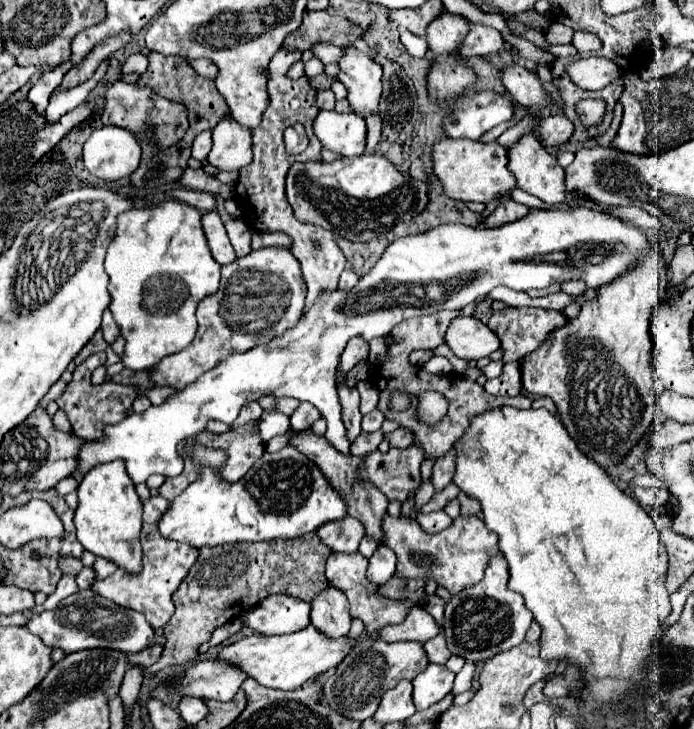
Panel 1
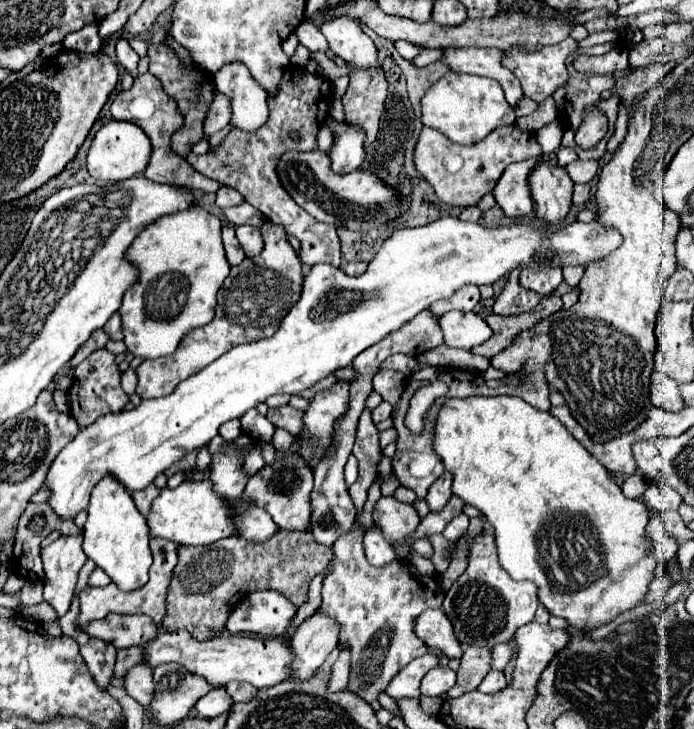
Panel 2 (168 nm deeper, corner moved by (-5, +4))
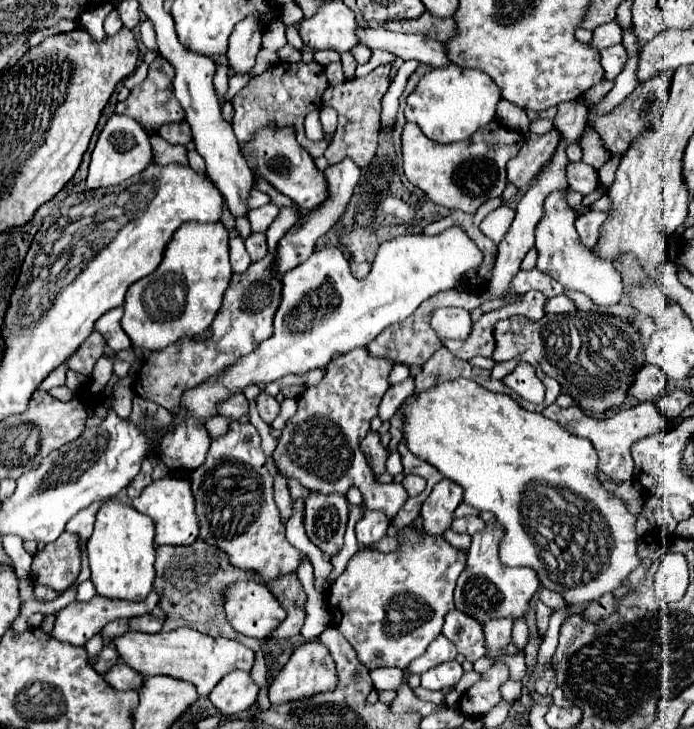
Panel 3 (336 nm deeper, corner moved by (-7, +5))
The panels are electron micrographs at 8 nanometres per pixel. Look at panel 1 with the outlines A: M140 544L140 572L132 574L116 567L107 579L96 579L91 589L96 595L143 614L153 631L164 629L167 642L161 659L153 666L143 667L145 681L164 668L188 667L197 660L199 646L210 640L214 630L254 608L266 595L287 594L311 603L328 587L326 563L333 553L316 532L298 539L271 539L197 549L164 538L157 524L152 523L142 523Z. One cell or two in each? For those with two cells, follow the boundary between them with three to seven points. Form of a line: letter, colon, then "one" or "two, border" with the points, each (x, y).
A: two, border (198, 549), (198, 557), (171, 596), (174, 611), (164, 629)

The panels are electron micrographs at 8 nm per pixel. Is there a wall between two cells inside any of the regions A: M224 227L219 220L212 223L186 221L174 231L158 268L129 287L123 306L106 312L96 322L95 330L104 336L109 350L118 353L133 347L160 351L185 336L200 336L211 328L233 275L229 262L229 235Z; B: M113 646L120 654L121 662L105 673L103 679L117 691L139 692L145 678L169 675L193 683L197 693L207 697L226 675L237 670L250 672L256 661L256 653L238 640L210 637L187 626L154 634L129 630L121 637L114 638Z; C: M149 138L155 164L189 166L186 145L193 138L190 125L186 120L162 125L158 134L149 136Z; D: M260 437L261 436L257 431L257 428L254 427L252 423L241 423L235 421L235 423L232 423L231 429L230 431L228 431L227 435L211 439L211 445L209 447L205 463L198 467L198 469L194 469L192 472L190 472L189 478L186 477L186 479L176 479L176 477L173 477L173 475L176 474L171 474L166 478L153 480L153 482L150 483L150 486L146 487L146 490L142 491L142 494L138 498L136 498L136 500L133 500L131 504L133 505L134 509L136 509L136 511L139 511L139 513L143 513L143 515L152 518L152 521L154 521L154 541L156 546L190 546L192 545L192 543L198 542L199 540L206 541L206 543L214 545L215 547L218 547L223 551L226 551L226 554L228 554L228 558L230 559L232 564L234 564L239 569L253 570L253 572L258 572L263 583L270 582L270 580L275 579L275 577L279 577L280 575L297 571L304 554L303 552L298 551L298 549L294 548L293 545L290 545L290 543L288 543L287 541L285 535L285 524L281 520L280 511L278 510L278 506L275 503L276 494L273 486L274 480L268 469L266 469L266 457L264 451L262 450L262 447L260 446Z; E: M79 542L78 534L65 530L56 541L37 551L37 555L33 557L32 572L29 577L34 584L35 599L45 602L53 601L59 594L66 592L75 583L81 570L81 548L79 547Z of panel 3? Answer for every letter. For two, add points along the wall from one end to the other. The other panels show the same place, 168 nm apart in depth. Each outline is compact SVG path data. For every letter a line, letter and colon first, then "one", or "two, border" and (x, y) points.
A: two, border (123, 306), (120, 319), (121, 328), (132, 346)
B: two, border (121, 662), (137, 670), (144, 678)
C: two, border (158, 134), (171, 144), (182, 144), (185, 146)
D: two, border (189, 477), (195, 508), (201, 539)
E: two, border (34, 584), (44, 584), (53, 588), (58, 594)

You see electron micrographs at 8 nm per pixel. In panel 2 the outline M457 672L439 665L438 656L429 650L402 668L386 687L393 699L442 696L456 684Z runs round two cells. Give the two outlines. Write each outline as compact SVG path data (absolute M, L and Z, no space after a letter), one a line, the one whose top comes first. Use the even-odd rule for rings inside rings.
M429 650L402 668L386 687L386 693L393 699L416 699L421 697L421 680L429 670L439 666L438 656Z
M439 665L429 670L428 674L421 680L421 696L442 696L451 691L456 684L457 672L447 666Z

